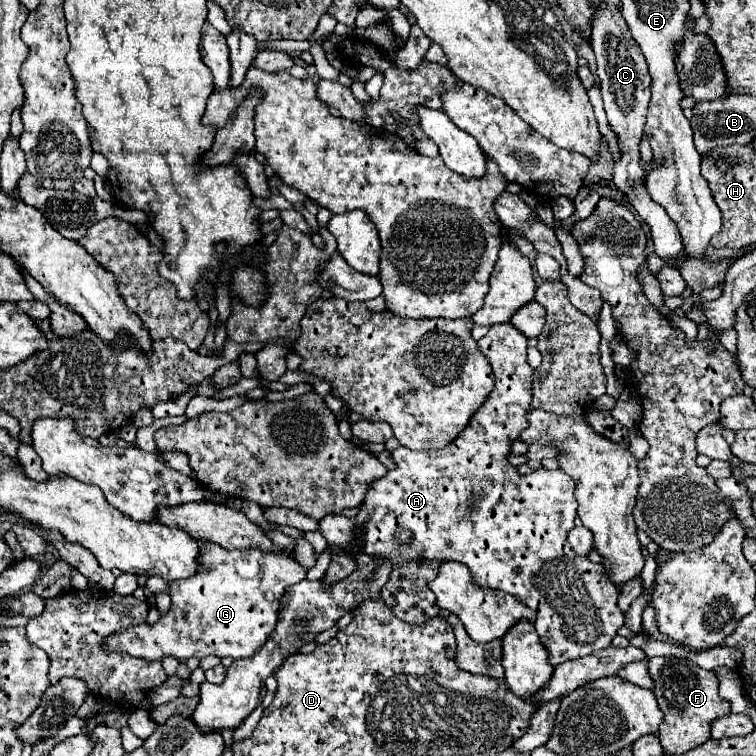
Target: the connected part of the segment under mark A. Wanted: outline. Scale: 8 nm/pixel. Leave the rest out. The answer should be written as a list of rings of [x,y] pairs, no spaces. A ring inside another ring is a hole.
[[[511,323],[493,325],[489,333],[477,341],[477,345],[479,351],[491,361],[495,387],[487,401],[471,417],[463,433],[459,433],[459,437],[443,449],[407,451],[407,447],[397,447],[391,451],[397,469],[389,471],[387,477],[377,479],[369,487],[355,521],[343,519],[343,515],[327,515],[319,521],[319,531],[329,545],[367,553],[377,561],[377,565],[383,561],[401,565],[403,561],[417,559],[465,563],[477,585],[511,593],[537,613],[535,629],[543,645],[549,649],[551,665],[559,665],[611,645],[617,629],[623,625],[623,613],[617,605],[619,589],[607,581],[603,565],[577,557],[567,545],[567,533],[575,527],[579,507],[571,477],[561,469],[547,468],[521,475],[516,467],[507,463],[511,443],[527,427],[525,415],[531,409],[533,367],[527,363],[527,335],[523,335]],[[401,531],[411,533],[409,543],[401,543],[397,539]]]

